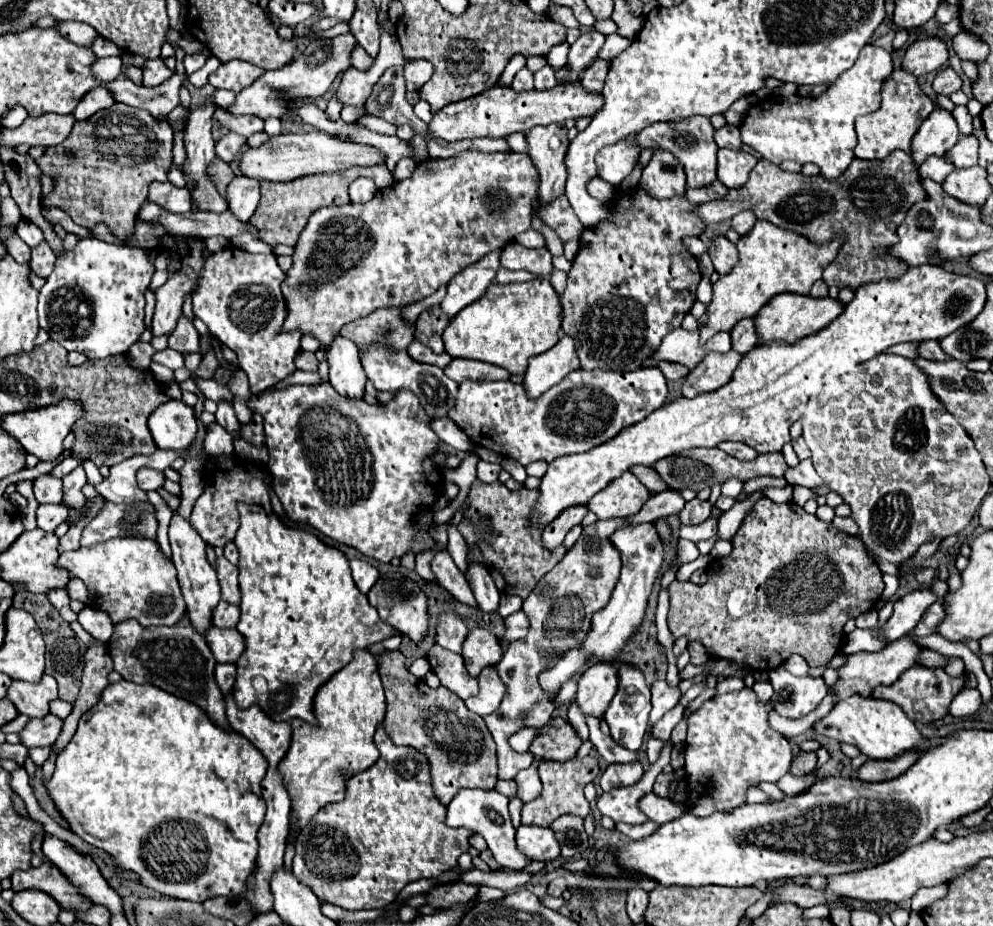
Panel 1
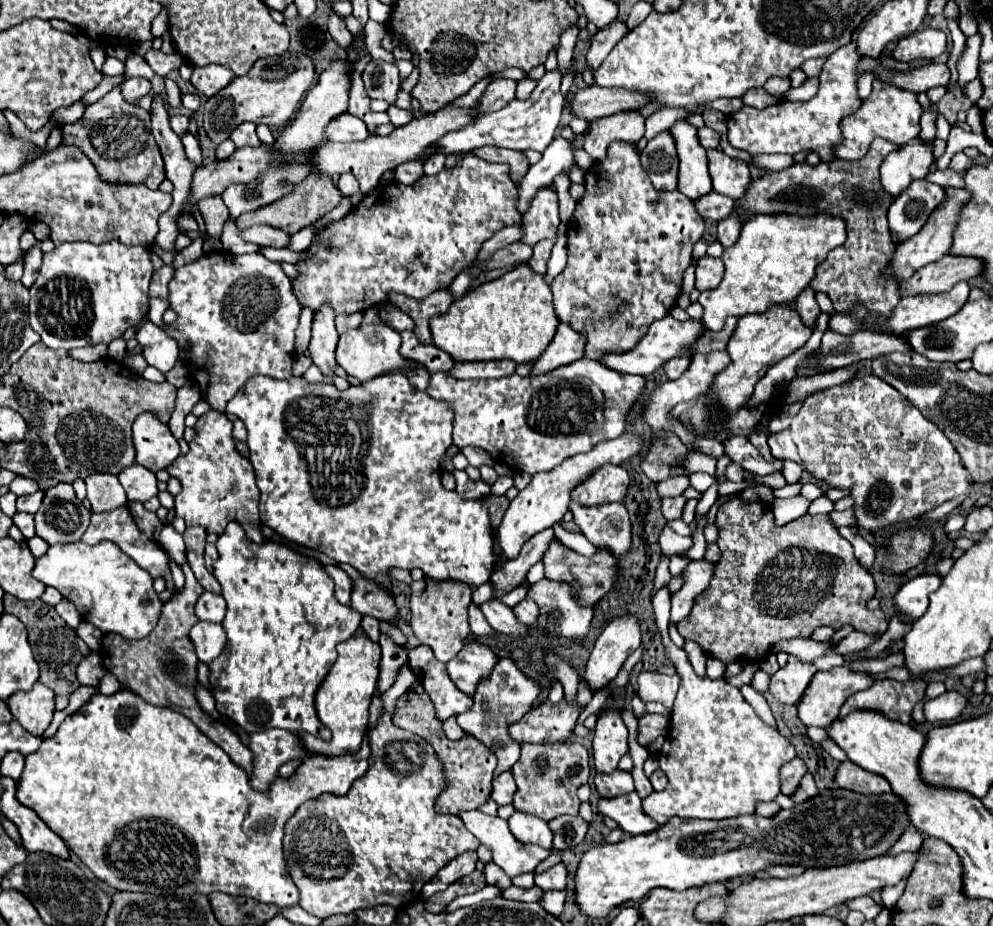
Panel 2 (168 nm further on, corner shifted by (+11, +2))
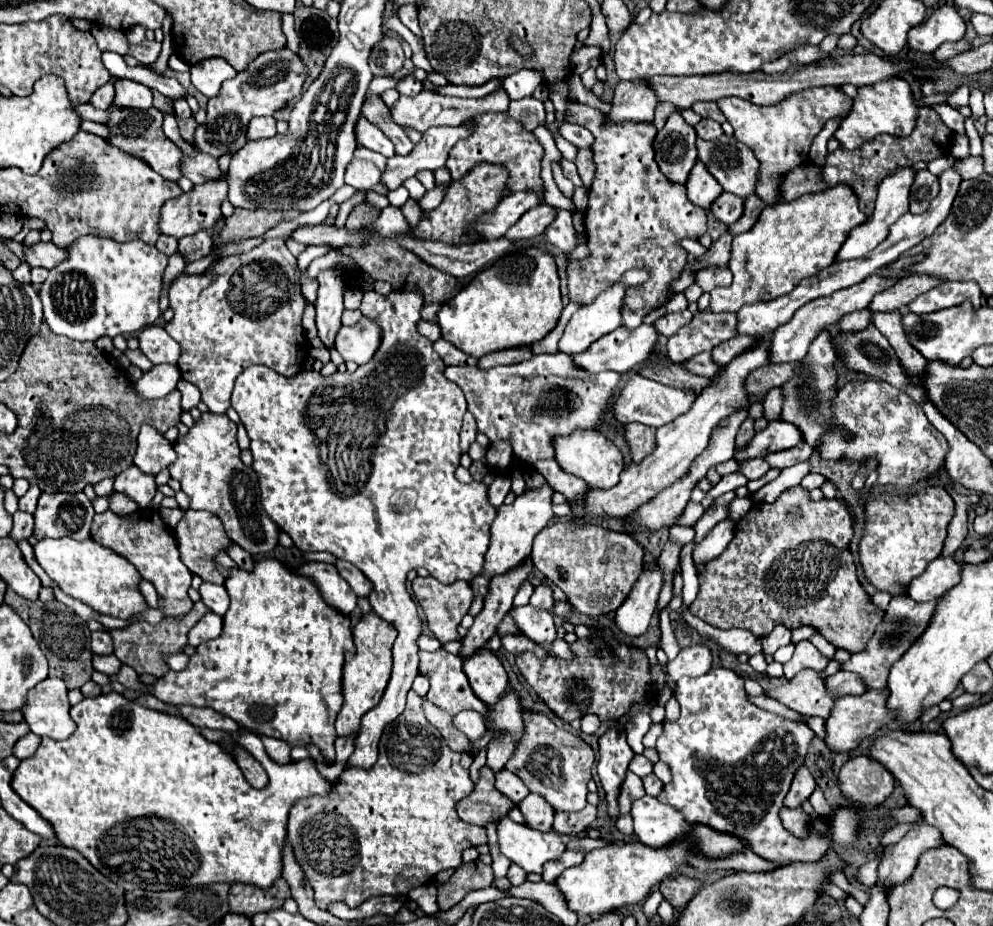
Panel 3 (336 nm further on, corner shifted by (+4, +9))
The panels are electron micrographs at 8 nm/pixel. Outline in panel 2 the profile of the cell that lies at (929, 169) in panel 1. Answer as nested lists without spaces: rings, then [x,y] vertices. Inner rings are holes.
[[[946,169],[946,171],[934,171],[926,175],[928,181],[940,185],[940,187],[964,187],[964,173]]]

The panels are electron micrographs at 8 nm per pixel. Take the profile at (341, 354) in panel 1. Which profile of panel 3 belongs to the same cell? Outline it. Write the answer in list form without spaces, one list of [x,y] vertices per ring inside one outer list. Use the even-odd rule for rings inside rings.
[[[323,270],[317,276],[319,282],[319,296],[315,302],[317,308],[317,336],[325,344],[325,348],[333,348],[335,336],[341,328],[341,314],[343,314],[343,292],[345,280],[333,274],[331,270]]]

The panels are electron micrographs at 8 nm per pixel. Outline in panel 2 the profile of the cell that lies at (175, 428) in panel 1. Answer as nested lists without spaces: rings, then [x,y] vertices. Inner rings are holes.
[[[142,413],[132,425],[132,433],[136,463],[152,473],[166,469],[180,455],[178,441],[172,437],[168,425],[158,421],[152,413]]]

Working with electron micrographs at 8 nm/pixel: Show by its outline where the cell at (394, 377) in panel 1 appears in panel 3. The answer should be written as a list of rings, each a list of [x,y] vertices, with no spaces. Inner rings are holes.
[[[361,318],[353,326],[343,326],[337,334],[335,348],[343,360],[353,360],[355,364],[367,364],[381,344],[381,328],[371,318]]]

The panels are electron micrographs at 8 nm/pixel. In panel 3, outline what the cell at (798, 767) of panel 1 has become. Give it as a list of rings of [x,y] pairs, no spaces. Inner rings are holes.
[[[803,764],[803,766],[797,770],[797,774],[795,774],[793,782],[791,782],[789,794],[785,796],[785,806],[789,806],[789,808],[801,806],[801,802],[805,802],[805,800],[811,796],[813,790],[815,790],[815,778],[811,776],[809,768]]]

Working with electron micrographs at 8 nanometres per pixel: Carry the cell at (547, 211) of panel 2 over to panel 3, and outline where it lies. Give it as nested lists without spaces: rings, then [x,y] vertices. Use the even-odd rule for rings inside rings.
[[[555,208],[555,220],[545,228],[543,236],[553,246],[569,252],[575,248],[575,228],[571,224],[571,212],[563,208]]]

